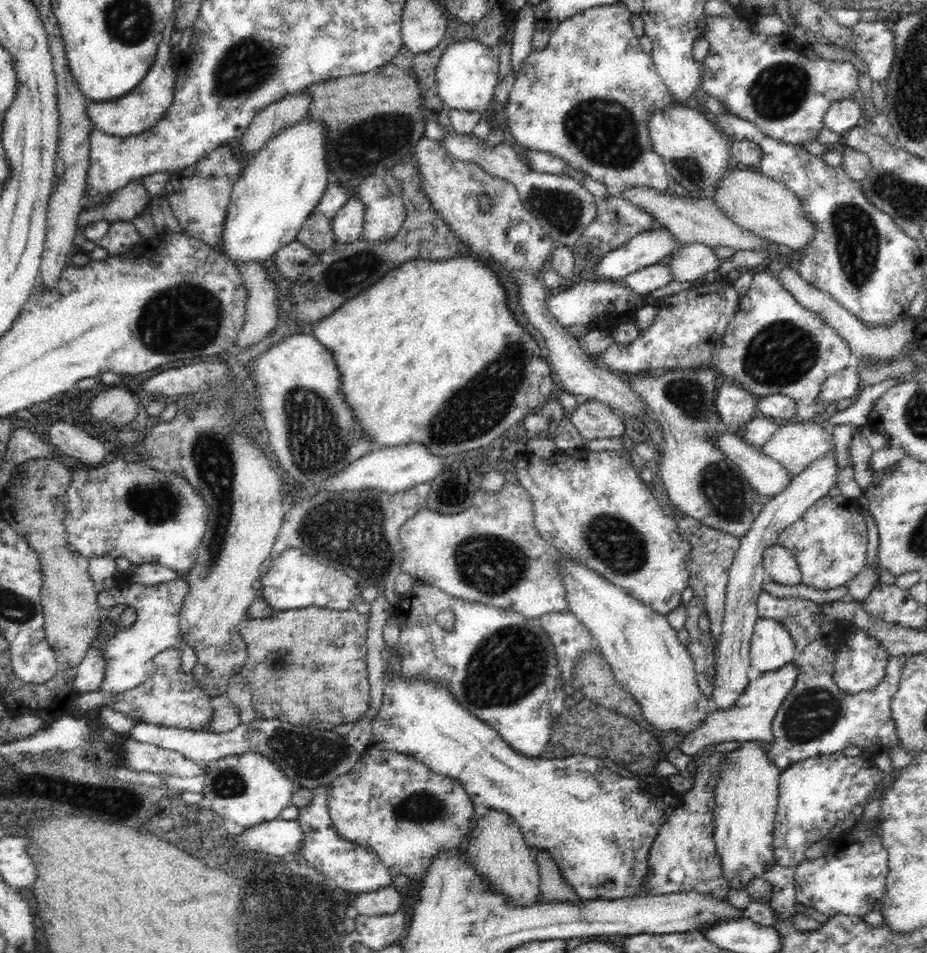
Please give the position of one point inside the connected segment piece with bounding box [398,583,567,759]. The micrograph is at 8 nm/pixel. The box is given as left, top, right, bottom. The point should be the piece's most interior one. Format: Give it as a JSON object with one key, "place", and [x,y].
{"place":[502,667]}

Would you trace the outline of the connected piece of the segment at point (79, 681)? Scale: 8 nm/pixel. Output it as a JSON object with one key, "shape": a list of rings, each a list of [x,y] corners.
{"shape":[[[92,647],[78,665],[74,676],[74,688],[81,693],[98,691],[102,686],[104,668],[106,668],[106,658],[102,652],[102,649]]]}

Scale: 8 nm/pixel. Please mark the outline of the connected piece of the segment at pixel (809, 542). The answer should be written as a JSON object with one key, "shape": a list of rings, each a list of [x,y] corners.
{"shape":[[[842,494],[819,498],[796,522],[780,531],[777,543],[784,546],[796,559],[801,572],[802,584],[824,590],[846,585],[864,568],[868,550],[866,545],[868,544],[868,532],[858,499],[849,499]]]}

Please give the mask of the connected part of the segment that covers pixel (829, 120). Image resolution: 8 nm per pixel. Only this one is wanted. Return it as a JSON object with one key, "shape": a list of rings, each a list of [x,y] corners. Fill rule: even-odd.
{"shape":[[[857,97],[835,102],[826,110],[822,123],[824,127],[836,132],[837,135],[846,134],[852,127],[862,123],[864,117],[863,106],[856,101]]]}

